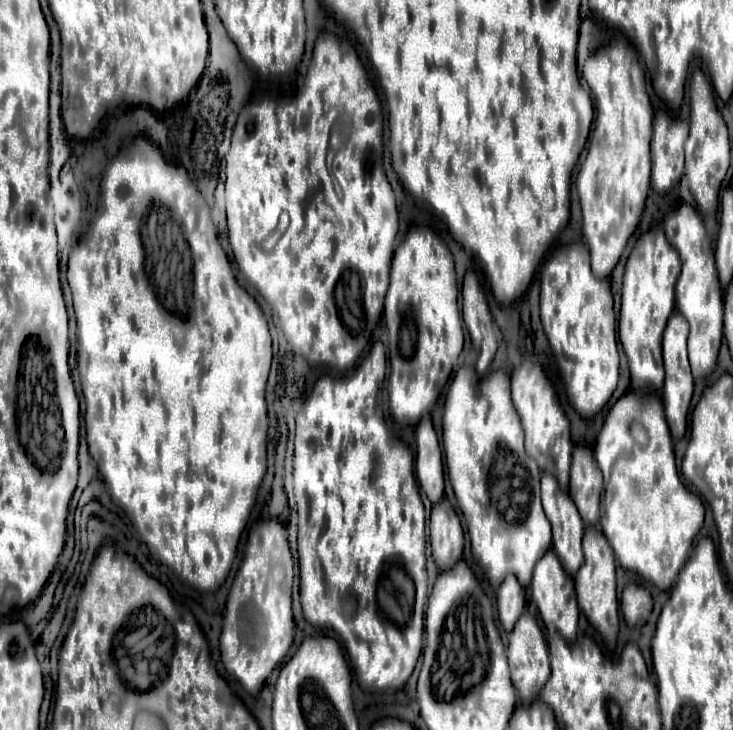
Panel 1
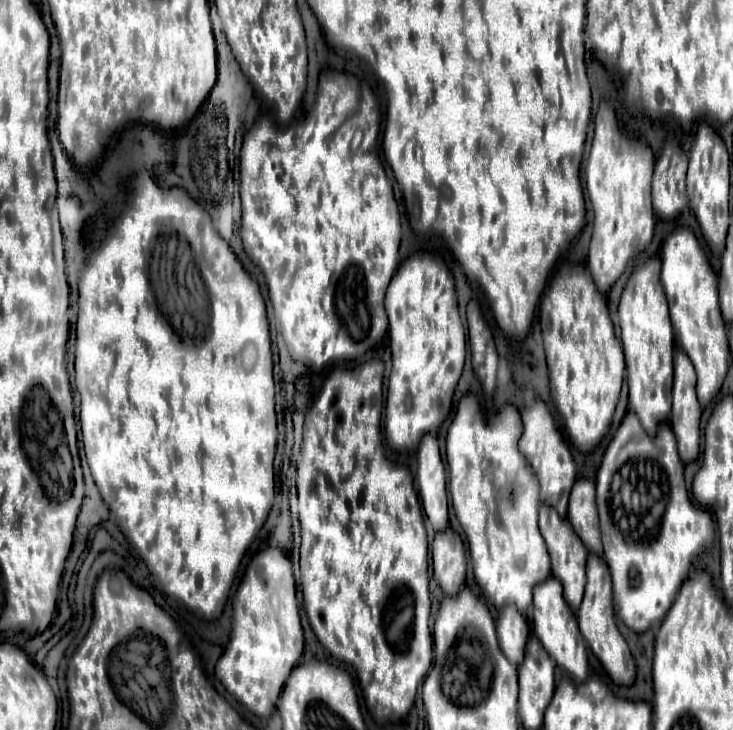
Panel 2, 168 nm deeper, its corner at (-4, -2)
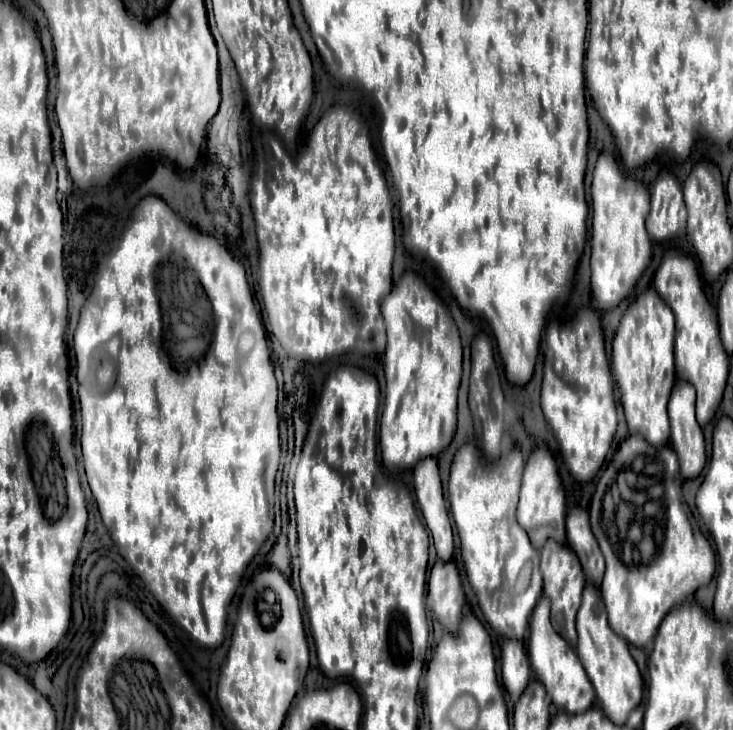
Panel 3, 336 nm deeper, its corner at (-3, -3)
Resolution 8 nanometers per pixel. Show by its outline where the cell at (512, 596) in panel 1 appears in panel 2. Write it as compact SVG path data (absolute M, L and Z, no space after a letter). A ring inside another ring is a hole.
M505 606L501 610L499 620L497 620L497 638L509 662L513 666L519 666L523 662L525 646L529 640L529 626L515 606Z

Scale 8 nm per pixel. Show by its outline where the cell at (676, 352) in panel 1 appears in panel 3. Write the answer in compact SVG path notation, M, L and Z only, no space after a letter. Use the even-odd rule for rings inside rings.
M678 379L670 395L668 415L672 429L670 445L678 455L680 473L684 479L698 477L706 465L704 435L694 417L694 401L696 391L692 391L692 383Z

